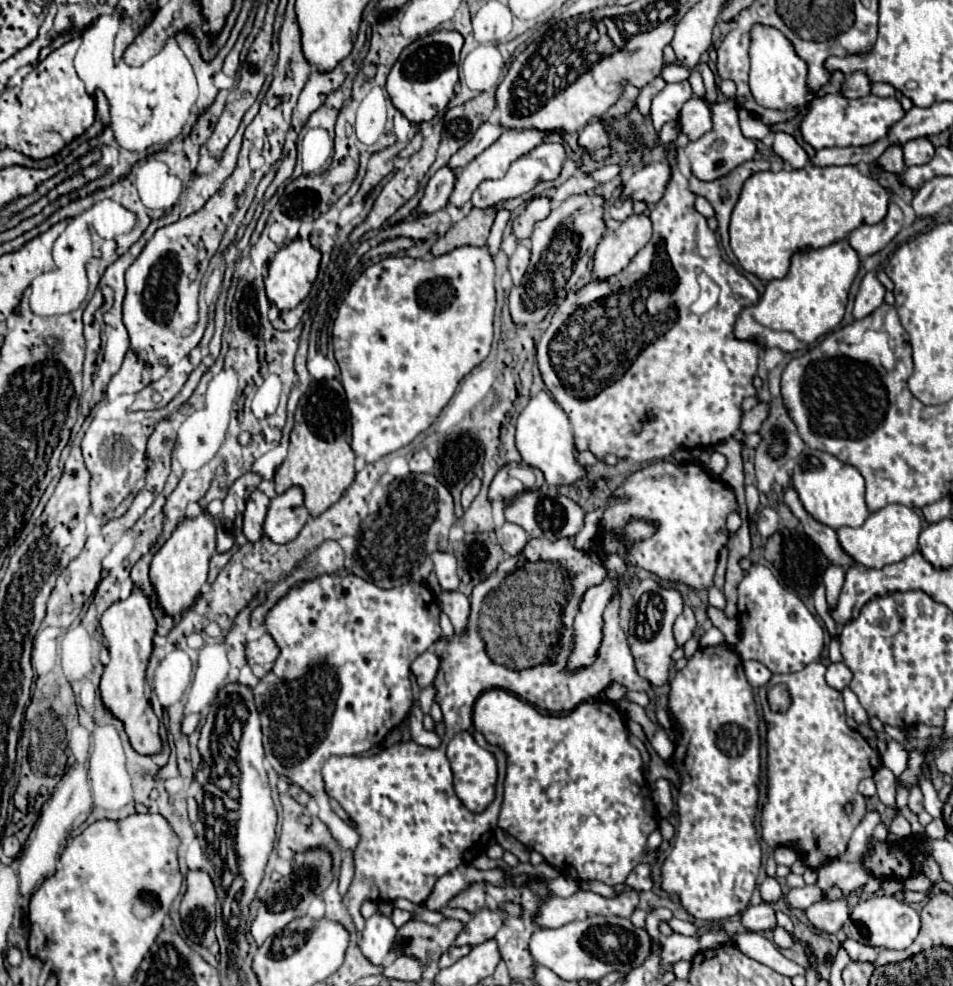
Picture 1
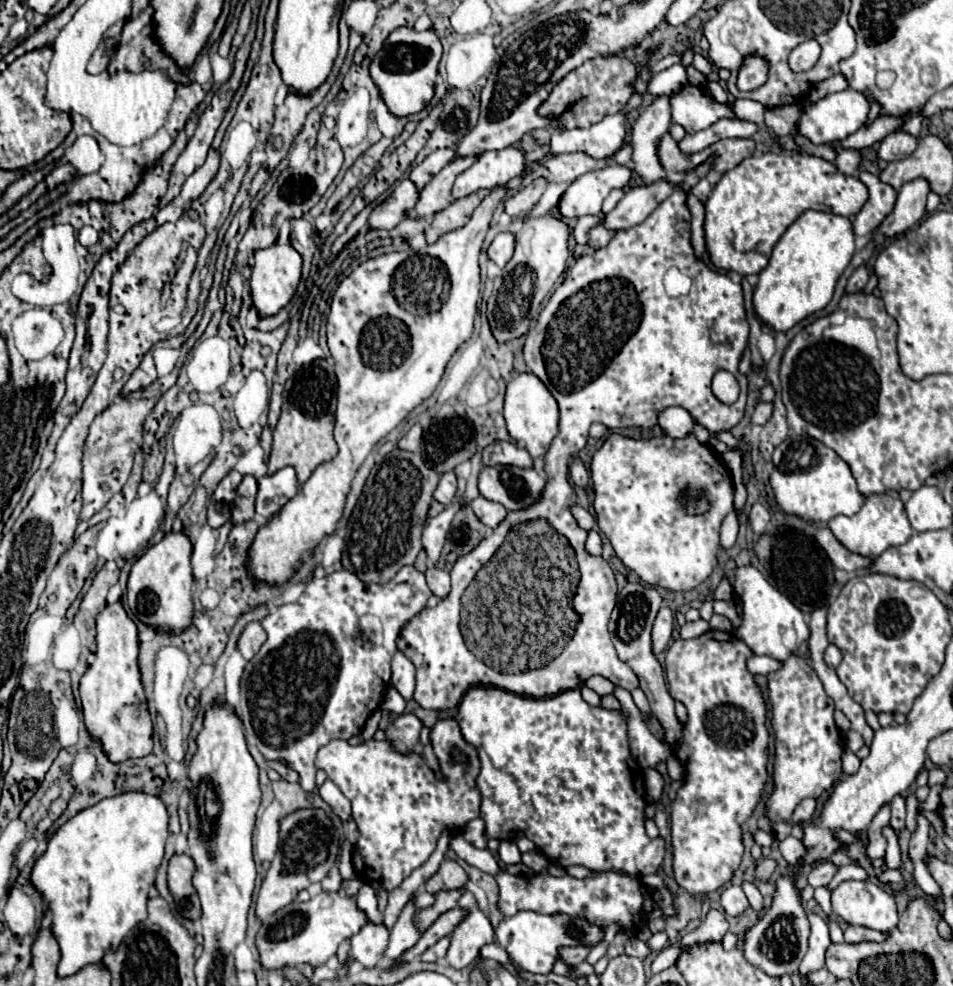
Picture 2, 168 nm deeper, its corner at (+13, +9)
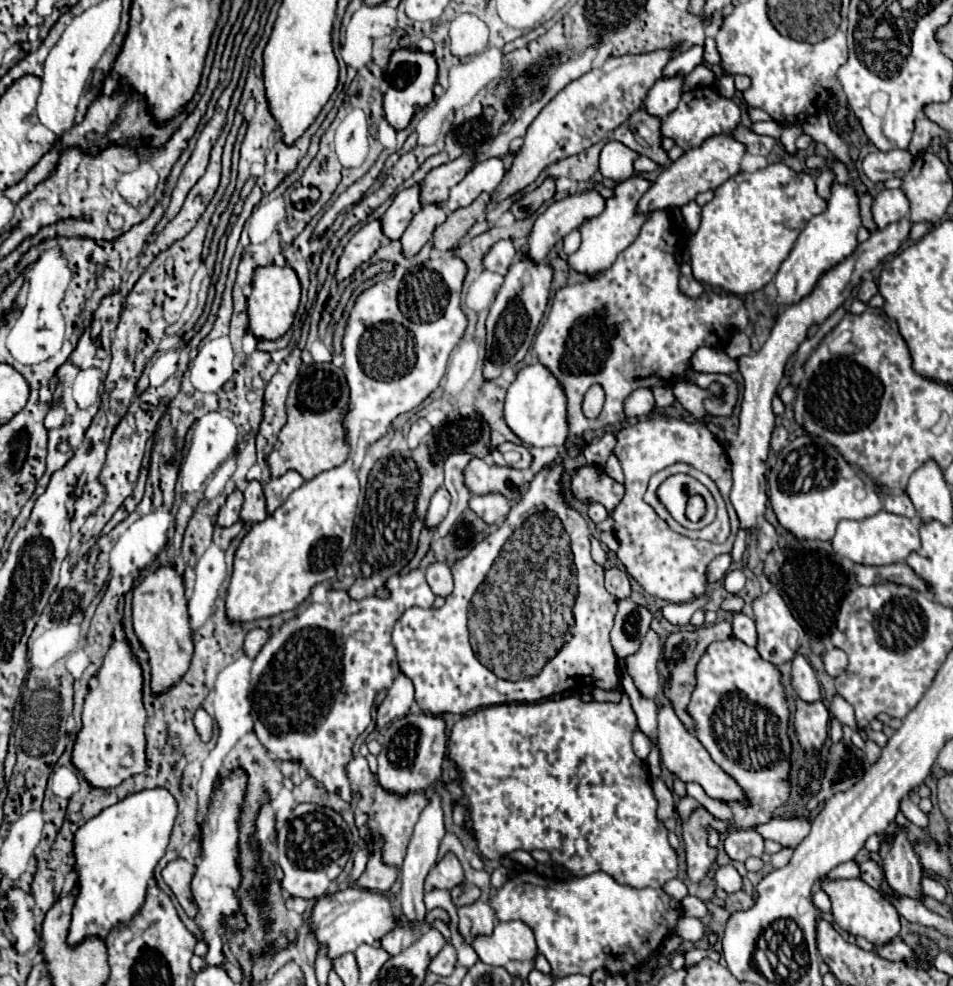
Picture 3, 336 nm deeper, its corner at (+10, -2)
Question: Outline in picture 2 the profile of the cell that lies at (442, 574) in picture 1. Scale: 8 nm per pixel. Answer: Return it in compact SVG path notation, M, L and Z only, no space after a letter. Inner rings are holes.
M459 480L459 490L457 490L457 496L455 500L435 518L429 520L429 524L423 528L423 536L421 536L421 542L423 542L423 550L427 552L427 560L429 564L437 564L439 558L441 558L441 550L443 550L443 544L445 544L445 538L447 538L447 532L451 528L451 520L455 516L455 512L461 508L461 494L465 490L465 482Z

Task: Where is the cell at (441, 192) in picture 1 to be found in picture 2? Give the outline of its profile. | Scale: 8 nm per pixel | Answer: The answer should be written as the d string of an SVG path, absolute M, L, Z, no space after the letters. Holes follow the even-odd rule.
M407 178L395 186L395 190L389 194L389 198L377 206L369 218L371 228L385 228L391 230L395 228L403 218L405 212L411 212L417 204L417 188L413 188L413 182Z

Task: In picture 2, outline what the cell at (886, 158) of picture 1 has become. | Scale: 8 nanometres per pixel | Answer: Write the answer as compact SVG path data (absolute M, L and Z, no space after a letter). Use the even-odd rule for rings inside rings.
M841 150L841 152L837 152L837 162L835 164L837 164L839 172L851 176L861 166L861 154L855 152L855 150Z

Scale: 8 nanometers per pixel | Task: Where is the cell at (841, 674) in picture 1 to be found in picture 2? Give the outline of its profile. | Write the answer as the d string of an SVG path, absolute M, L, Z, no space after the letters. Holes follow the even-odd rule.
M829 644L829 648L825 650L825 664L827 664L829 668L837 668L837 666L841 664L841 652L839 652L837 646Z

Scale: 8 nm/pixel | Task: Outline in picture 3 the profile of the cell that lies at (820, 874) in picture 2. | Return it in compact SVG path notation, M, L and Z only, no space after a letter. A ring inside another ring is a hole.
M852 859L852 861L842 863L836 869L832 869L828 873L828 877L830 879L852 879L852 877L860 877L860 865L858 865L858 861Z

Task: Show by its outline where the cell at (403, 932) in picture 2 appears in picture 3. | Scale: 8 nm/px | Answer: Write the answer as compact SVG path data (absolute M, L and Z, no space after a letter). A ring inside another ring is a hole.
M434 793L430 799L428 799L428 807L424 807L424 811L420 813L420 819L414 827L414 833L412 833L412 839L408 843L408 851L406 851L406 857L402 861L402 867L400 867L400 879L402 879L402 889L400 889L400 905L402 905L402 911L408 919L418 919L422 921L424 913L426 913L426 907L424 907L424 901L422 901L422 895L424 895L424 879L428 875L428 871L436 865L436 855L438 855L438 845L440 845L440 839L444 837L444 815L442 815L442 805L440 805L440 793Z

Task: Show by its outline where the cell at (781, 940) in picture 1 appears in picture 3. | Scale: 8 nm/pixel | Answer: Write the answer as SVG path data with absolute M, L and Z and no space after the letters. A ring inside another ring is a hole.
M722 865L716 867L714 871L714 881L726 891L726 893L734 893L742 887L742 877L738 875L738 871L732 865Z

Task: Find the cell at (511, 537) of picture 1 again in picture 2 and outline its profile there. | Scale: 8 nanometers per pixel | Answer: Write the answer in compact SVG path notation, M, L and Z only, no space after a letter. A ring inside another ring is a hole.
M483 496L475 498L475 500L471 502L471 508L473 508L473 512L477 514L477 518L479 518L485 526L489 526L489 528L497 528L497 524L501 524L501 520L507 516L507 510L505 510L501 504L491 502L491 500L485 500Z

